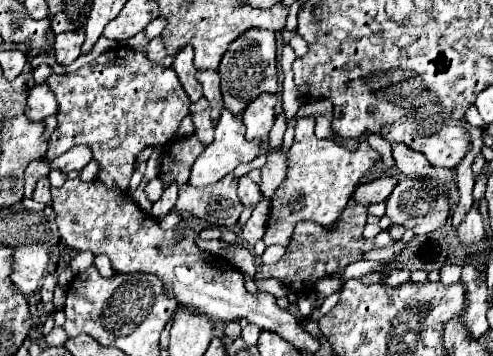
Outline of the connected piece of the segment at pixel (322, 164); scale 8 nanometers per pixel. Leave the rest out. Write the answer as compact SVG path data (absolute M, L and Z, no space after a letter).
M313 116L299 118L295 124L295 140L289 152L287 176L271 198L269 224L263 236L265 246L271 244L287 246L289 236L293 234L293 228L299 220L311 220L329 228L339 218L341 210L347 206L361 176L369 172L375 166L375 162L381 160L381 154L375 152L367 142L361 142L355 152L349 152L347 148L335 144L329 138L327 140L317 138L313 134L313 128L315 128Z

